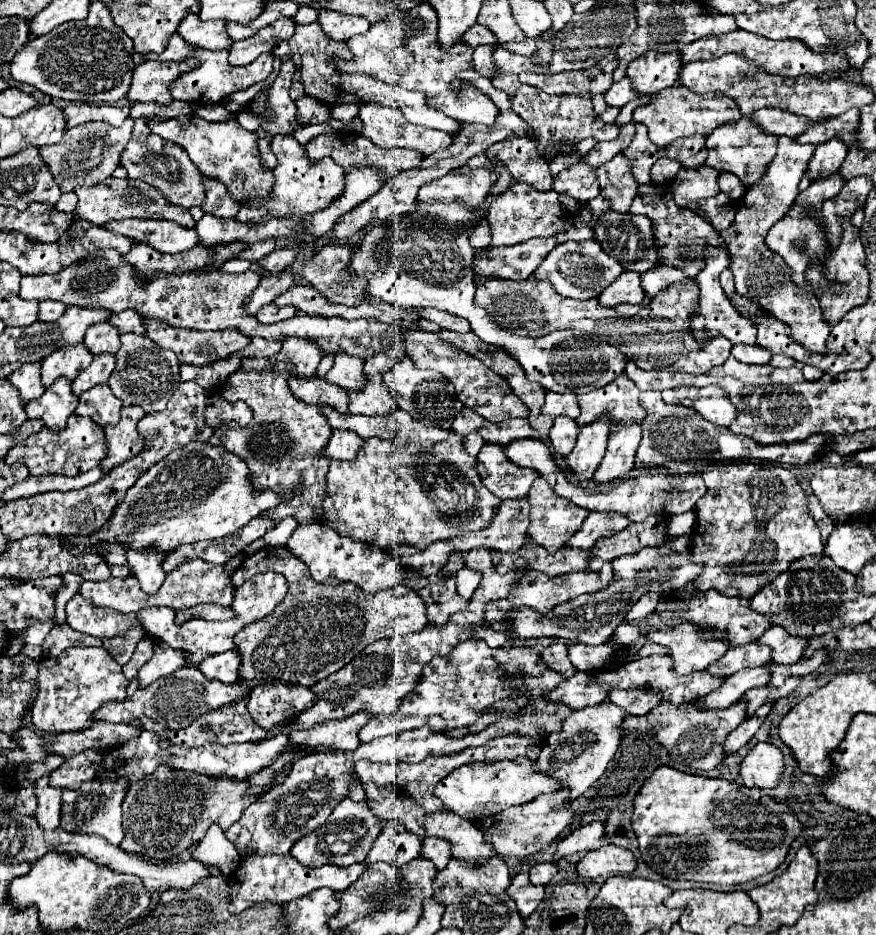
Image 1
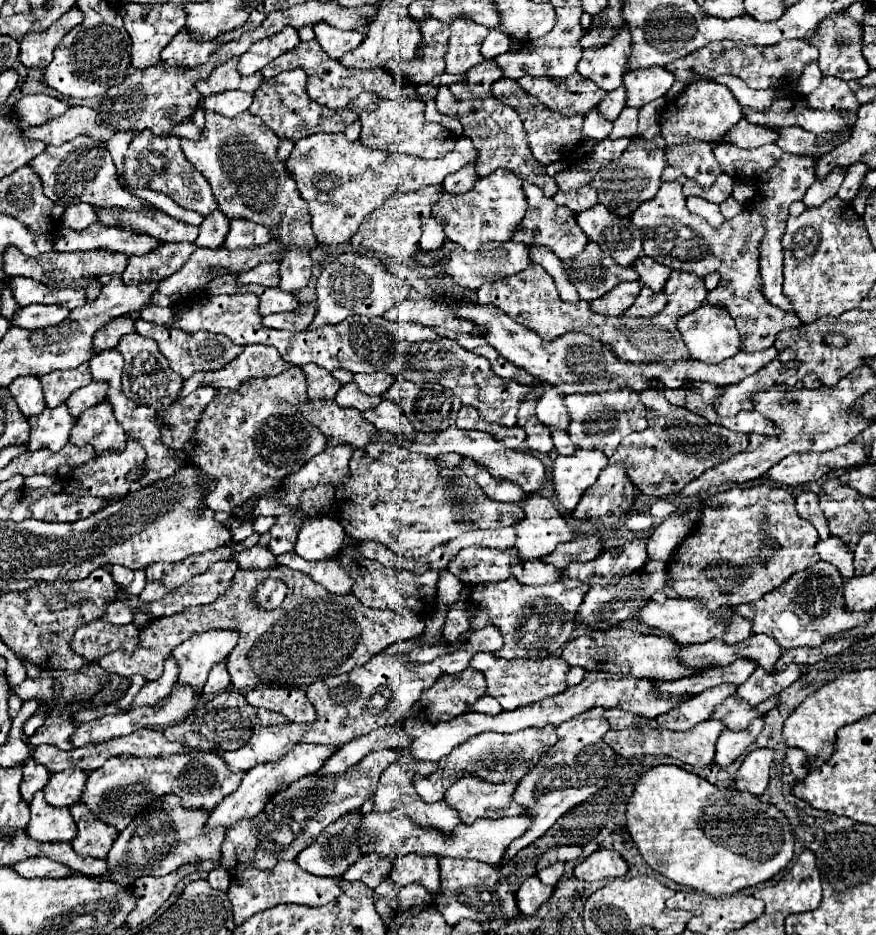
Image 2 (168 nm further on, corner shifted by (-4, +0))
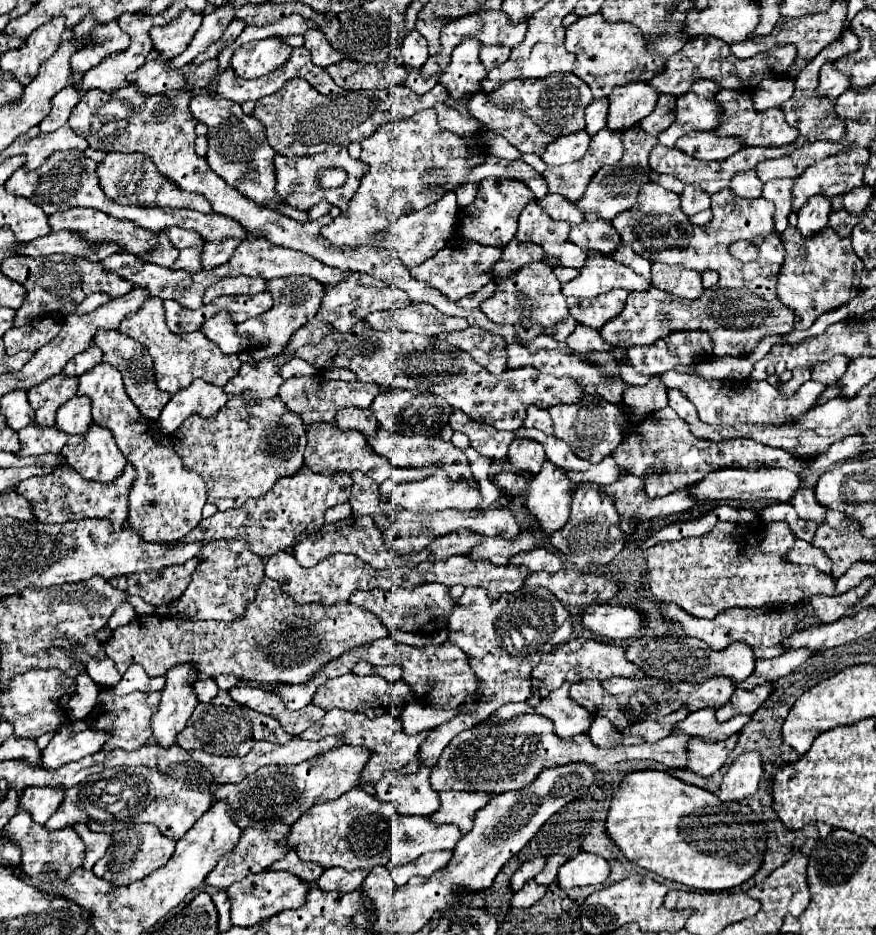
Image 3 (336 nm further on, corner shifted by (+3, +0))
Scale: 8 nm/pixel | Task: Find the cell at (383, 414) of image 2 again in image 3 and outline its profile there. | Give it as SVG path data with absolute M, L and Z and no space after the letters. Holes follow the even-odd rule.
M379 425L367 441L373 451L385 455L393 467L449 467L453 463L457 463L457 467L469 465L465 453L455 449L451 441L443 441L439 437L399 437Z

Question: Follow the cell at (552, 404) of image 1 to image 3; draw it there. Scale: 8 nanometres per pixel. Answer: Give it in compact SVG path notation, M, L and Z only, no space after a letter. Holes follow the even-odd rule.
M529 407L527 419L525 419L523 425L525 425L525 427L541 429L543 433L553 435L553 421L551 421L551 415L549 415L547 409L541 409L541 407Z

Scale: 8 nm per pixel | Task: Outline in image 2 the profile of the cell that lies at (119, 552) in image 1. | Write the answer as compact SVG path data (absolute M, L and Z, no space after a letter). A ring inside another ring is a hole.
M139 569L134 571L134 580L127 587L127 591L133 595L138 596L143 591L145 586L146 586L146 578L144 569Z

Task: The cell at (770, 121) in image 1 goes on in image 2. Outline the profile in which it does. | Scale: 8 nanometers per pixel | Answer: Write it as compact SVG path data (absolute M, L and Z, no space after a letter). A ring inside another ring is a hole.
M740 119L736 123L736 127L732 127L724 139L720 139L720 143L732 143L736 147L762 147L762 145L768 145L768 143L774 143L776 141L776 131L770 129L770 127L760 127L760 125L754 125L754 123L748 123L746 119Z

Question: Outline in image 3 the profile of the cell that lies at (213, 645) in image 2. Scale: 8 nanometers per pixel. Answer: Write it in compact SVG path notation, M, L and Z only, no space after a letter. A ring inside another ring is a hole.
M177 663L165 675L167 683L161 695L161 703L151 719L153 735L163 747L175 745L175 735L185 727L197 705L197 695L193 693L195 675L197 669L193 663Z

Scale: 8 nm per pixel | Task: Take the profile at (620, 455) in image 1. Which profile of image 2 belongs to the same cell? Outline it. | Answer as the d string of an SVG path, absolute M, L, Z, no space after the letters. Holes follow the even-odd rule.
M614 463L600 471L596 483L584 493L572 517L590 521L600 517L622 517L632 509L634 487L626 475L626 465Z

